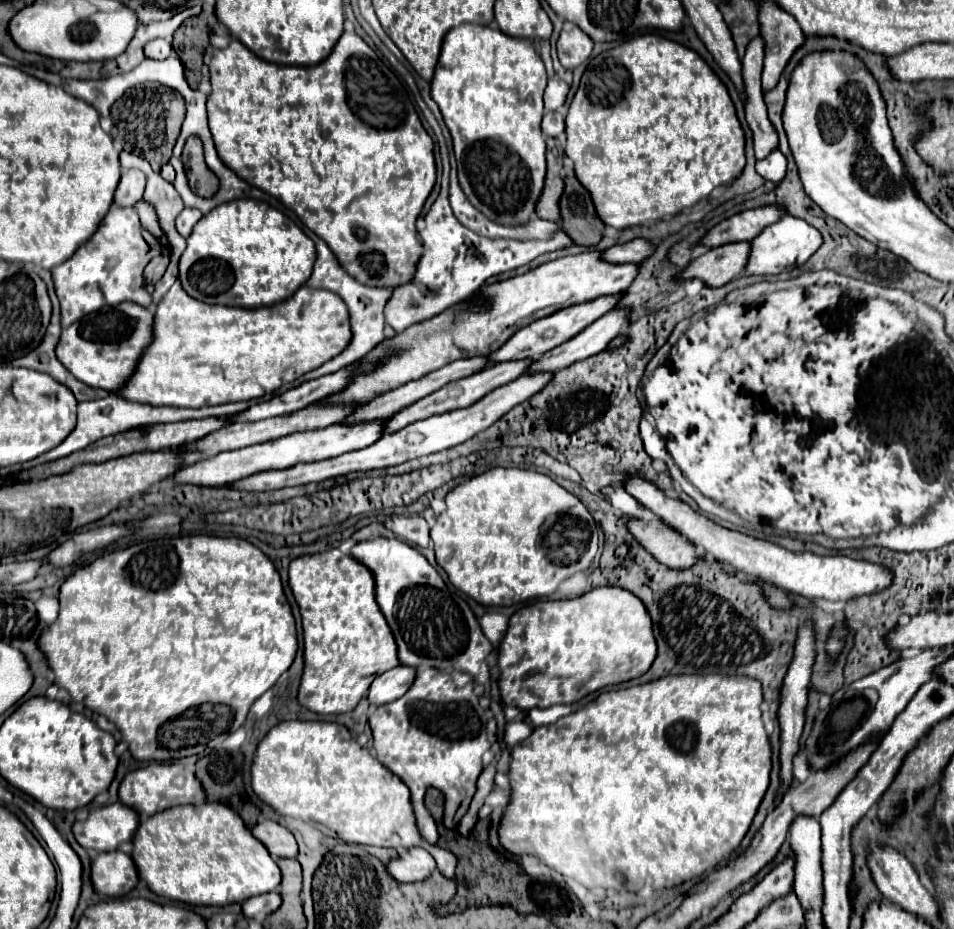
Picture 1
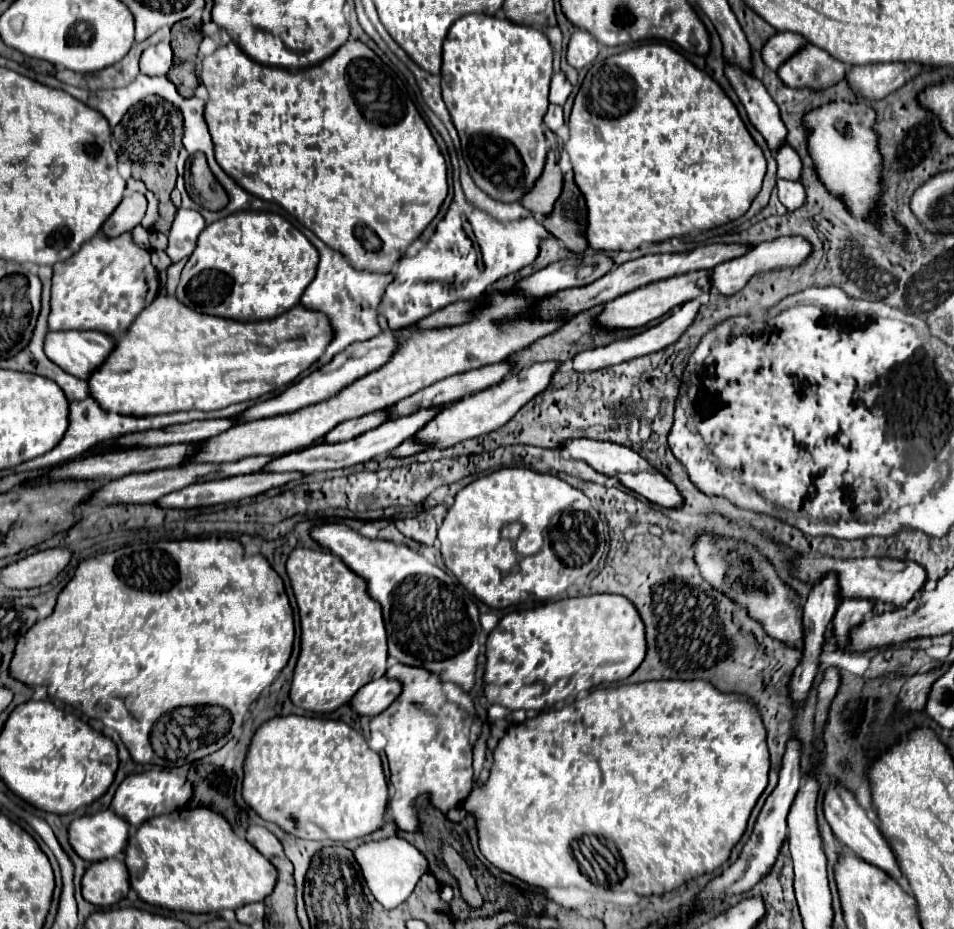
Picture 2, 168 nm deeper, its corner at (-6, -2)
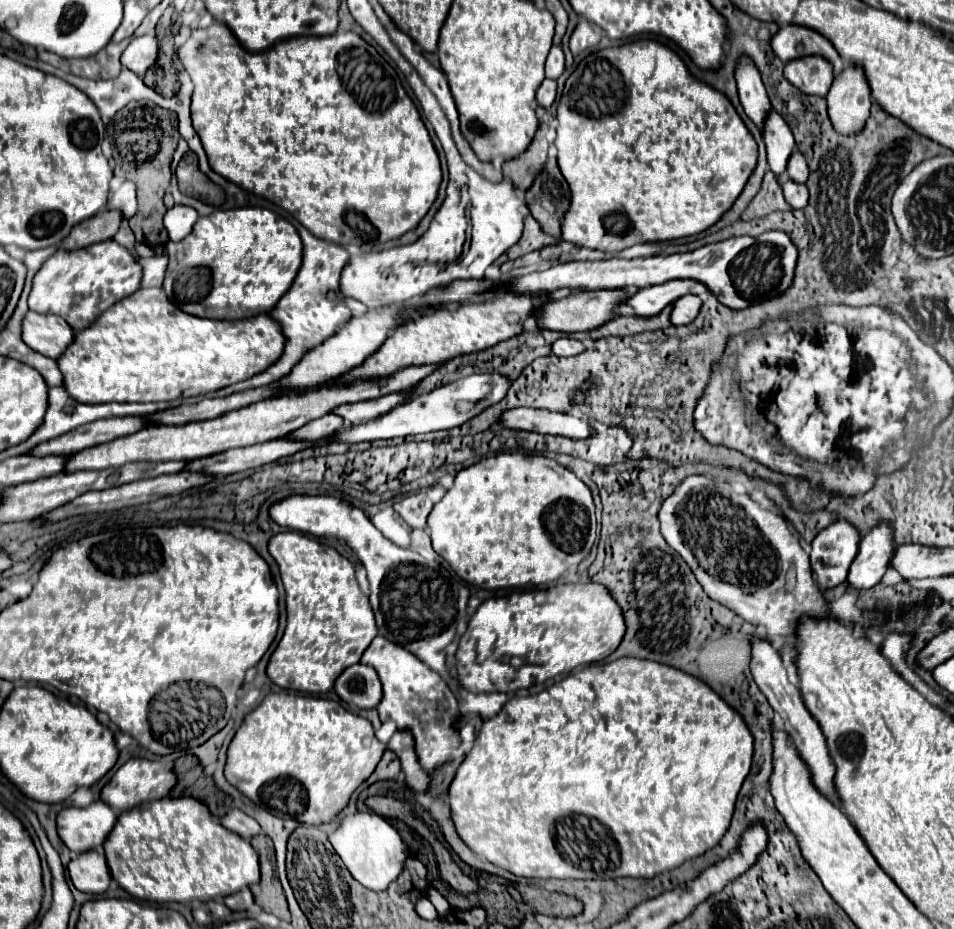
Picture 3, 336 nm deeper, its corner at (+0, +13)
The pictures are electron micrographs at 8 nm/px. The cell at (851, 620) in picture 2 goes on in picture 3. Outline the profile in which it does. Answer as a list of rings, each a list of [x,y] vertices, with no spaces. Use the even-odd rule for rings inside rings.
[[[886,523],[878,525],[876,529],[872,529],[872,533],[864,535],[860,539],[858,555],[852,561],[846,577],[848,587],[862,591],[880,583],[882,575],[888,569],[888,557],[892,557],[892,549],[892,529]]]

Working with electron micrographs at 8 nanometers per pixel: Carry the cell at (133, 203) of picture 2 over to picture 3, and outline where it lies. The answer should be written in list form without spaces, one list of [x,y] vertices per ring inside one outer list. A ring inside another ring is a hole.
[[[104,209],[90,219],[84,219],[80,225],[72,229],[72,233],[64,239],[66,249],[80,249],[84,245],[92,245],[98,241],[106,241],[116,235],[122,223],[122,213],[118,209]]]

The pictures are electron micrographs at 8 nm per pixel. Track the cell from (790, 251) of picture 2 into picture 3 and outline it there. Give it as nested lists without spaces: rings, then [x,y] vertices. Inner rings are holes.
[[[672,279],[672,281],[666,281],[664,285],[652,285],[646,289],[638,289],[632,297],[628,297],[624,307],[626,307],[626,313],[632,307],[632,313],[636,313],[638,317],[652,317],[652,315],[658,315],[668,303],[688,293],[704,297],[710,291],[704,283],[696,279]]]

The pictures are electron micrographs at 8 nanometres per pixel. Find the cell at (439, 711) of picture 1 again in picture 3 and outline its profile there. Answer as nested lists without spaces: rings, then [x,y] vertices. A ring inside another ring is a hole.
[[[376,637],[372,641],[362,661],[374,667],[382,681],[384,693],[382,701],[376,707],[380,721],[390,719],[398,725],[398,731],[412,733],[418,763],[428,775],[432,775],[436,769],[440,769],[454,757],[462,743],[458,733],[460,709],[452,691],[436,671],[428,669],[428,665],[424,665],[418,657],[414,657],[406,649],[400,649],[400,645],[392,645],[392,641],[384,637]]]

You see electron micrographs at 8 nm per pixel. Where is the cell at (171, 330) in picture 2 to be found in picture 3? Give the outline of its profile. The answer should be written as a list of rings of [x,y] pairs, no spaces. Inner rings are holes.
[[[138,289],[106,309],[88,329],[76,333],[74,343],[58,359],[58,365],[64,373],[64,387],[76,401],[172,401],[246,381],[274,365],[282,357],[284,347],[286,337],[282,325],[270,313],[260,313],[244,321],[208,319],[180,311],[166,297],[164,289]]]

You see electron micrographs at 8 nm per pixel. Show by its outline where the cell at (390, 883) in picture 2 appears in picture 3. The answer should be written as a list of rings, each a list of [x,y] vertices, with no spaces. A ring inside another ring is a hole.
[[[356,813],[344,817],[340,827],[330,835],[330,843],[342,857],[352,877],[372,891],[386,891],[388,885],[402,873],[404,861],[408,857],[406,843],[398,831],[376,813]]]

